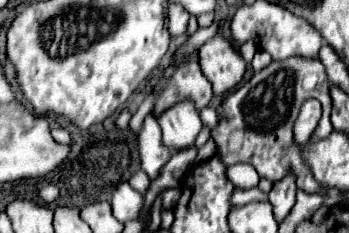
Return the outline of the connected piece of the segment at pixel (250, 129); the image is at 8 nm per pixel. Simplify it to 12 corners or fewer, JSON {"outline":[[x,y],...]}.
{"outline":[[320,60],[272,62],[218,106],[212,132],[224,166],[280,180],[280,154],[308,98],[330,82]]}

